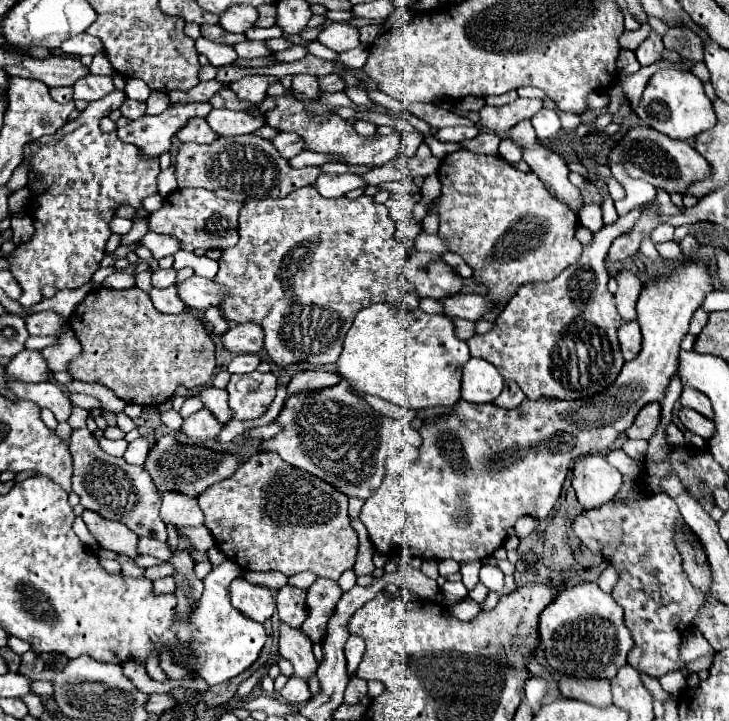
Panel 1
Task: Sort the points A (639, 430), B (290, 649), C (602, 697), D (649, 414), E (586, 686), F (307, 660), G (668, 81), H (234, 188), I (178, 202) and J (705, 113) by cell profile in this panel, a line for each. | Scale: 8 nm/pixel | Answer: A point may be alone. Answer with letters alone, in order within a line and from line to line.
A D
B F
C E
G J
H
I

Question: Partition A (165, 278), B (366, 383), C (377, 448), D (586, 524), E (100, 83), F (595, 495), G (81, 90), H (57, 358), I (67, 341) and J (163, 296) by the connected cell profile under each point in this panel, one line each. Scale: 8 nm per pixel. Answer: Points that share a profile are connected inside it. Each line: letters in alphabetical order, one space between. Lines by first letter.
A
B
C
D
E G
F
H I
J

